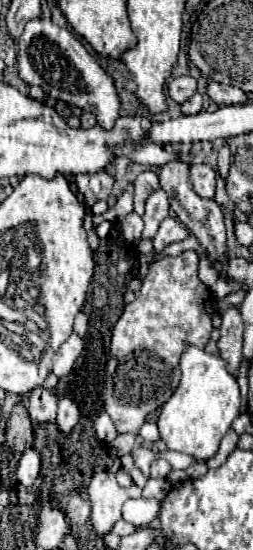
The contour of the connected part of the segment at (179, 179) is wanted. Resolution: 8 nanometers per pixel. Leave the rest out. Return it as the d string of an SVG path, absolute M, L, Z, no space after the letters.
M172 160L166 162L162 168L168 168L160 174L160 186L162 190L168 194L170 200L170 208L174 210L174 214L178 216L178 220L198 238L198 244L202 246L202 250L206 250L208 254L226 254L226 230L224 230L224 216L220 206L214 200L206 200L200 198L194 190L192 190L192 182L190 182L190 166L184 160Z

